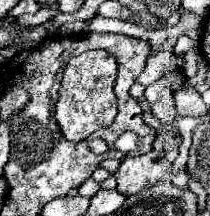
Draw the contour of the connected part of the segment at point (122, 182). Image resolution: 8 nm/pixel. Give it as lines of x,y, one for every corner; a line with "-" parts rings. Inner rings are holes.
152,150
144,156
136,158
124,158
120,168
116,170
116,182
120,194
136,194
138,192
138,180
140,178
150,178
150,160
156,160
158,152

